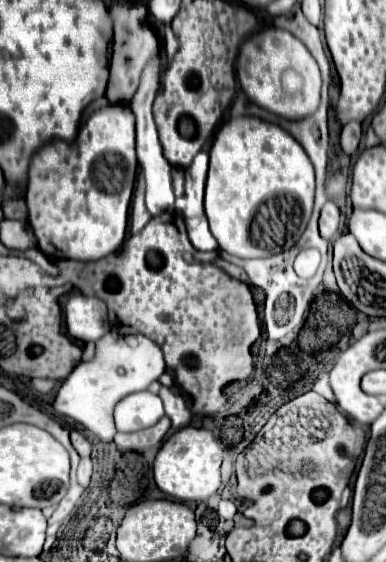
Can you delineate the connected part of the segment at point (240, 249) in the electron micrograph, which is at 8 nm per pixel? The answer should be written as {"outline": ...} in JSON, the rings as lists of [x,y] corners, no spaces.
{"outline":[[[235,117],[221,125],[209,151],[209,177],[205,186],[205,215],[221,251],[241,259],[251,259],[291,249],[307,227],[313,209],[313,195],[313,165],[303,147],[287,131],[257,117]]]}

